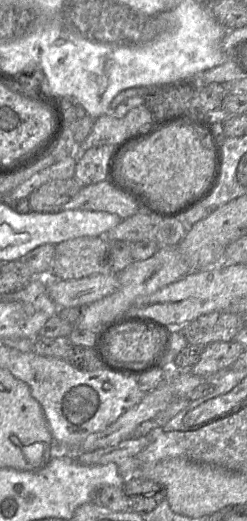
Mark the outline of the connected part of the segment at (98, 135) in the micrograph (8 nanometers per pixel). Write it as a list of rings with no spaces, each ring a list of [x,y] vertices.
[[[102,115],[95,119],[91,133],[80,145],[81,152],[104,145],[112,146],[114,149],[128,134],[129,129],[125,125],[124,118]]]

